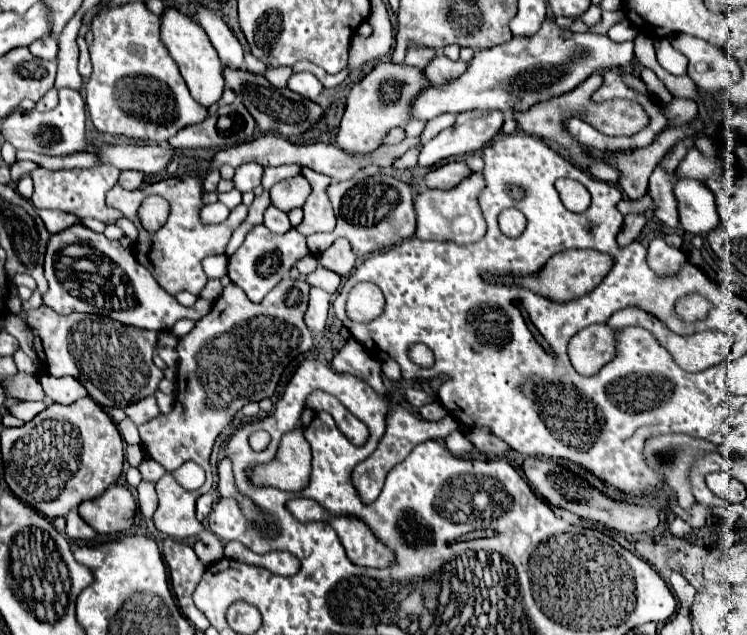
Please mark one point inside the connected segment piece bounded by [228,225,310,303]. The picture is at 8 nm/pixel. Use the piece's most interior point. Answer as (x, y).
(264, 259)

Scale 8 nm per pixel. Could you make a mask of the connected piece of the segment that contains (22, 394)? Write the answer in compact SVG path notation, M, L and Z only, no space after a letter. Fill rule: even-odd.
M18 371L12 377L12 381L4 381L4 387L8 387L8 385L16 387L20 383L22 383L22 391L6 391L6 397L14 397L14 399L22 399L22 401L44 401L46 399L36 375L26 375L26 373Z

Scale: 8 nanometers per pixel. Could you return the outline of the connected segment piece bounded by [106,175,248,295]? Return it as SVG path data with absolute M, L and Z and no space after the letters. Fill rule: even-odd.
M184 175L184 177L172 177L172 179L162 179L158 183L148 185L146 189L134 189L134 191L126 191L118 185L114 185L108 193L106 193L106 205L114 207L118 211L124 213L126 219L130 219L138 231L140 231L140 241L134 247L136 253L144 253L148 255L150 263L152 263L152 275L154 279L170 293L176 295L180 291L190 291L194 295L198 295L202 291L202 287L206 285L208 277L202 271L200 261L208 255L220 255L228 241L230 235L234 233L234 229L238 229L238 225L246 219L248 207L246 205L238 205L236 209L230 211L230 217L220 223L220 225L202 225L200 221L200 209L202 209L202 181L194 175ZM148 195L160 195L170 203L170 215L168 221L154 233L148 233L138 219L138 207L140 203L148 197Z

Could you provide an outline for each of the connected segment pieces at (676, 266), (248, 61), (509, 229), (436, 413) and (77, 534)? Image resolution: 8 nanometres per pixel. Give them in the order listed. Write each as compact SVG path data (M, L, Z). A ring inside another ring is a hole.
M652 239L648 245L648 265L660 277L674 277L686 265L688 255L682 249L674 249L666 245L664 239Z
M244 51L244 67L250 73L258 73L258 71L264 71L266 69L266 65L260 59L256 59L250 51Z
M506 209L500 213L500 229L508 237L518 237L526 227L526 217L518 209Z
M434 401L434 403L430 403L430 405L424 405L424 407L420 409L420 415L422 415L422 419L426 419L426 421L440 421L440 419L446 415L446 409L444 409L438 401Z
M70 511L70 515L66 515L66 535L72 539L94 539L96 533L80 519L76 511Z

